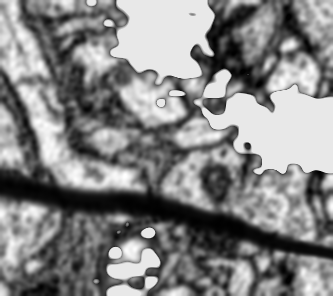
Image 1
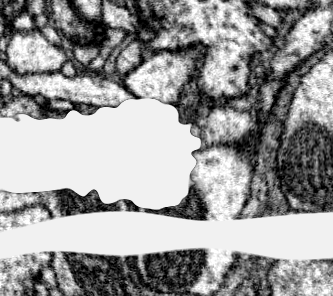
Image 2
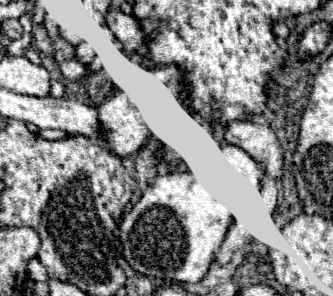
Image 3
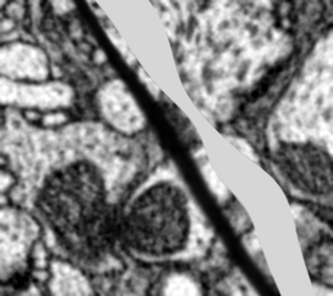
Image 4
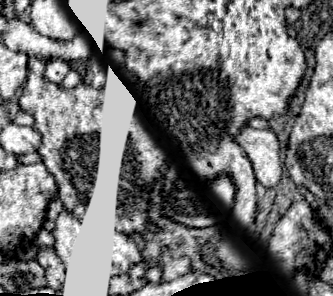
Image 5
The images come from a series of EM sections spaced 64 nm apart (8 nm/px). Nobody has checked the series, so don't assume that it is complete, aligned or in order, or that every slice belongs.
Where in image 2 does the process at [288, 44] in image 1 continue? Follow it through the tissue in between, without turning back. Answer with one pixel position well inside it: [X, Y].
[23, 21]

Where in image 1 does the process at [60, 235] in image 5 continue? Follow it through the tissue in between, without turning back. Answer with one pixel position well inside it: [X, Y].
[243, 273]

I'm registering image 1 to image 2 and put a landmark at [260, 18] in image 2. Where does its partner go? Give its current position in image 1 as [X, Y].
[63, 37]

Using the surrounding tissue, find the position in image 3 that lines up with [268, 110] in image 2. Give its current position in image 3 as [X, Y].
[280, 127]

